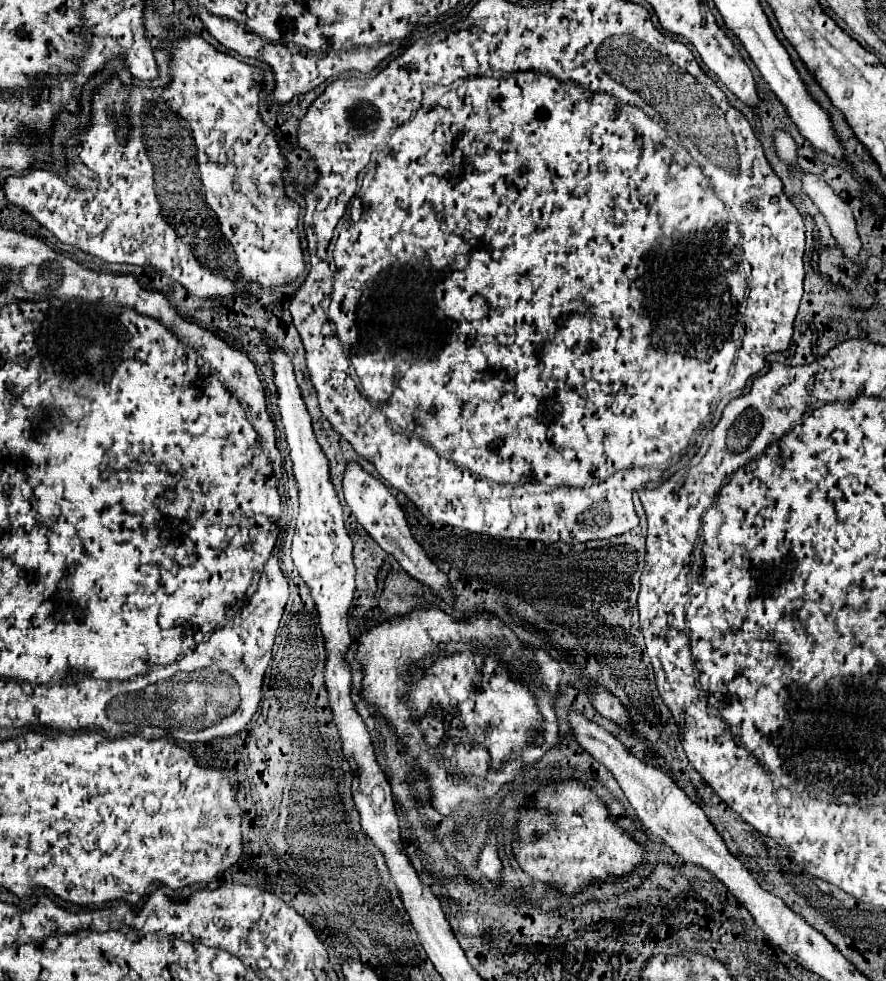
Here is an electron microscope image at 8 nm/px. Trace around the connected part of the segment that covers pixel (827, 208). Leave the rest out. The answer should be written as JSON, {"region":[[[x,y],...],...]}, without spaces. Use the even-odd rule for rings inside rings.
{"region":[[[804,175],[804,191],[808,197],[818,205],[822,215],[826,217],[838,247],[844,251],[846,257],[856,259],[860,251],[860,239],[856,233],[856,223],[852,217],[850,207],[828,187],[828,183],[816,175]]]}

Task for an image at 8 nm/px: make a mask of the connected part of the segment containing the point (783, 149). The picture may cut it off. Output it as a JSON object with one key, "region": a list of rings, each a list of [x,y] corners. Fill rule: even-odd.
{"region":[[[776,131],[774,133],[774,141],[776,141],[776,149],[778,149],[778,157],[784,159],[788,165],[796,165],[796,143],[790,137],[790,133],[786,131]]]}

